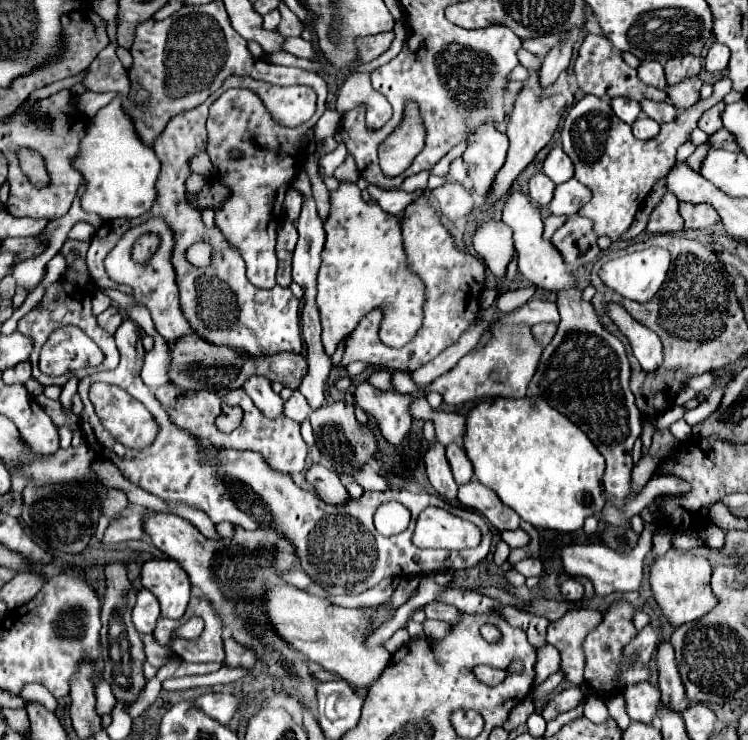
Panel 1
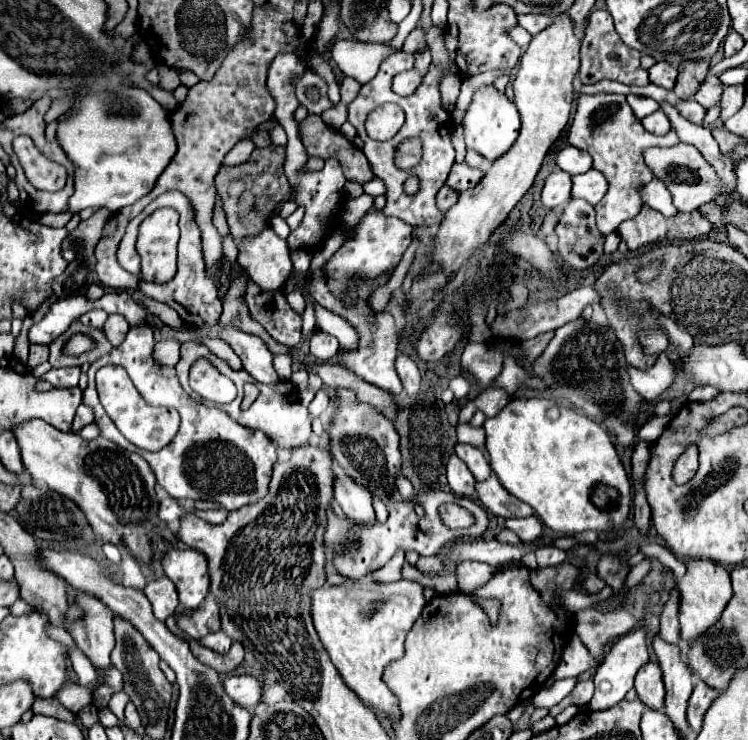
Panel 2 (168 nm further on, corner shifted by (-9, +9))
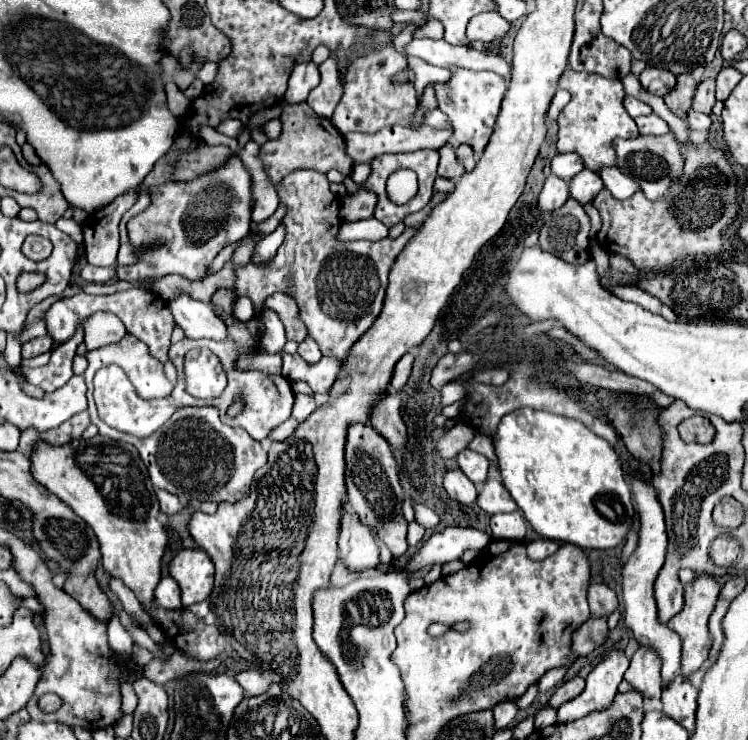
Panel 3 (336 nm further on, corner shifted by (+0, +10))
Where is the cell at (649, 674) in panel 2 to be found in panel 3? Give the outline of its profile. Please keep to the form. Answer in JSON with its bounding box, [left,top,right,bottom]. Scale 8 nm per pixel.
[625,646,661,696]

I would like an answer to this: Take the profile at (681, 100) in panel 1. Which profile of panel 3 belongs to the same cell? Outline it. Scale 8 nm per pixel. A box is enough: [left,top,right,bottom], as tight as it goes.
[693,80,715,114]

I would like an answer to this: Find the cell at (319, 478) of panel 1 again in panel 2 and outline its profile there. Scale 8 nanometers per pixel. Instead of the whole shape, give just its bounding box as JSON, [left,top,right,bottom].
[334,477,374,525]

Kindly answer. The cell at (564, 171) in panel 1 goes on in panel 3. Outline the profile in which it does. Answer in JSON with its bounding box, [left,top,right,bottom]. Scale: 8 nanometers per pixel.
[551,154,583,180]

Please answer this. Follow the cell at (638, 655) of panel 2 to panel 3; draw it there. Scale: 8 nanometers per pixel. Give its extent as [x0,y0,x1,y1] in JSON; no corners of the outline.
[557,650,629,724]

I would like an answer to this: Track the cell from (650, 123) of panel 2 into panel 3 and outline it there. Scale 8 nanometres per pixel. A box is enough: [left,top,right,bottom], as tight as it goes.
[635,114,669,134]

